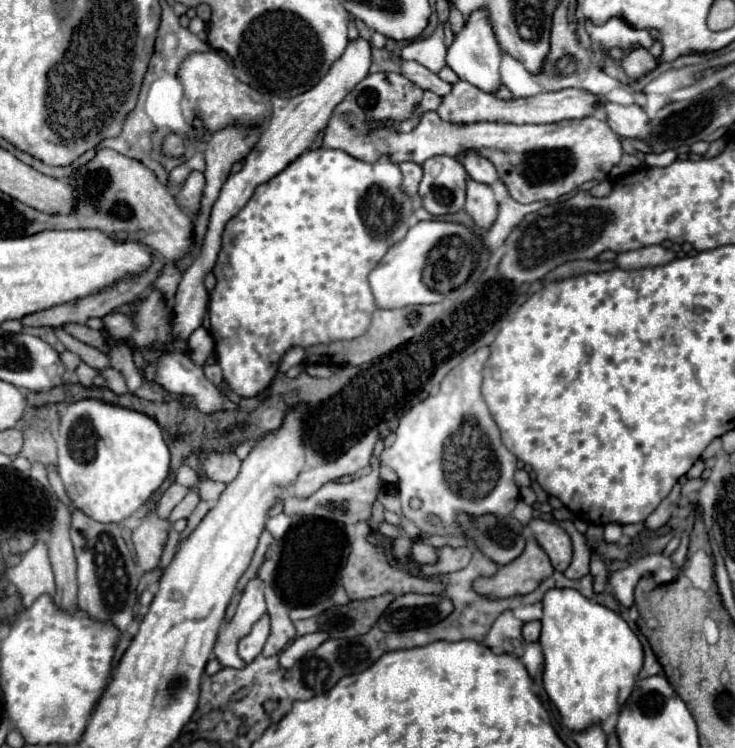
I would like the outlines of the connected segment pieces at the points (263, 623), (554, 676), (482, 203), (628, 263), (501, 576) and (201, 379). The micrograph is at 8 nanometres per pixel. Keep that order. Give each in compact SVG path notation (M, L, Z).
M265 613L253 627L251 631L239 639L239 657L247 663L251 663L263 649L267 637L269 637L269 631L271 631L271 619L269 619L269 613Z
M549 589L549 591L545 593L545 597L543 597L543 617L541 617L541 637L539 637L539 645L541 645L543 657L545 657L545 665L543 665L543 687L545 687L547 695L549 695L549 699L557 705L561 717L563 717L563 723L565 723L569 729L573 729L573 731L585 729L585 725L589 725L589 721L601 723L601 721L605 721L605 717L615 715L617 711L621 711L621 705L627 701L629 693L633 691L637 673L639 673L639 669L641 669L641 665L643 665L643 647L641 647L637 635L629 629L629 625L627 625L615 611L611 611L611 609L607 609L607 607L603 607L603 605L599 605L599 603L595 603L595 601L591 601L591 599L587 599L587 597L583 597L583 595L581 595L579 591L575 591L575 589Z
M469 179L465 211L475 219L479 227L489 227L497 219L497 201L489 185Z
M651 245L637 251L625 251L617 255L617 267L621 269L643 269L643 267L657 267L671 263L675 259L675 253L671 249L665 249L663 245Z
M531 537L525 553L517 561L501 567L491 579L477 579L475 591L487 597L513 597L537 589L537 585L551 575L551 561L539 543Z
M165 353L155 367L155 381L173 395L191 397L197 411L215 413L223 409L221 391L205 379L203 367L193 365L185 353Z

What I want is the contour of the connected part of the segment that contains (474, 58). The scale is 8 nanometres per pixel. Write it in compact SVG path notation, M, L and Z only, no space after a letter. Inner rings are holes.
M485 7L473 11L469 19L465 21L465 27L455 35L455 41L451 49L447 51L447 67L451 67L459 79L479 87L485 93L493 93L497 85L501 85L499 79L499 61L501 61L501 47L495 39L493 25L489 21L489 11Z

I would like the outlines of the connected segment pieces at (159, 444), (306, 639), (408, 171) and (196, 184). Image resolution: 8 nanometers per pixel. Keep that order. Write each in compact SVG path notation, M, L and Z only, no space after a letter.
M83 399L67 405L67 413L61 419L57 433L57 471L63 479L67 495L79 511L99 523L121 523L145 501L149 501L167 479L169 449L163 441L159 425L151 417L95 399Z
M311 633L311 635L303 635L303 637L297 637L285 651L281 651L279 655L279 665L283 669L289 669L293 667L305 653L317 649L317 645L321 645L321 641L325 641L325 633Z
M401 163L399 167L401 167L401 173L403 173L403 185L401 187L405 189L405 193L409 193L413 197L417 193L421 177L423 177L421 167L417 163Z
M191 171L185 183L177 191L177 203L191 209L193 213L197 211L197 201L201 199L201 189L205 187L205 177L199 171Z

